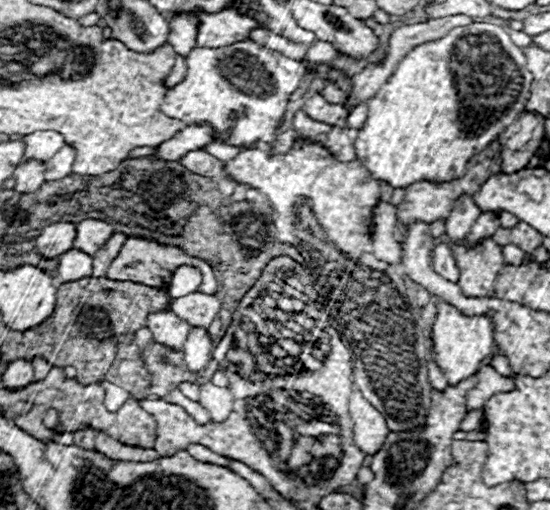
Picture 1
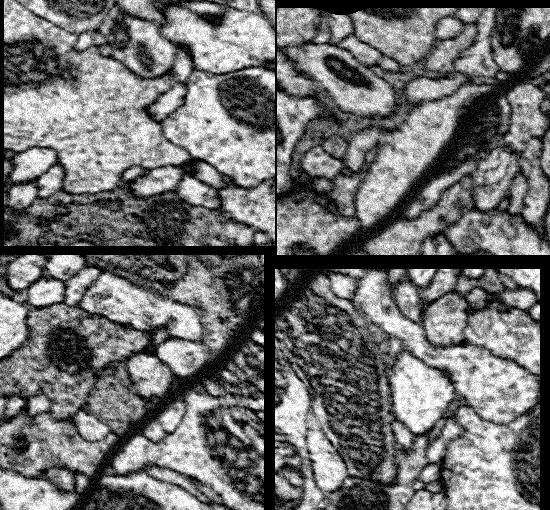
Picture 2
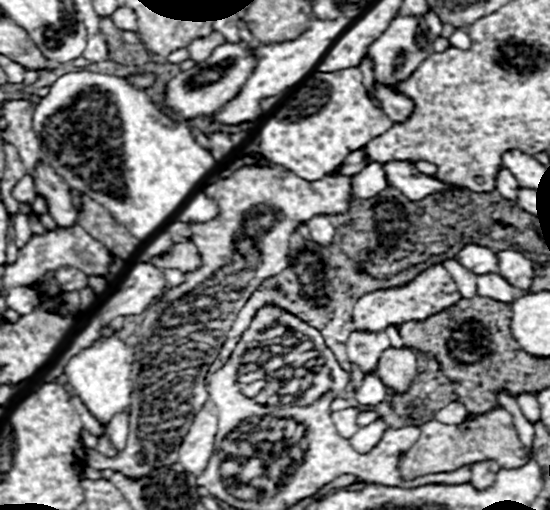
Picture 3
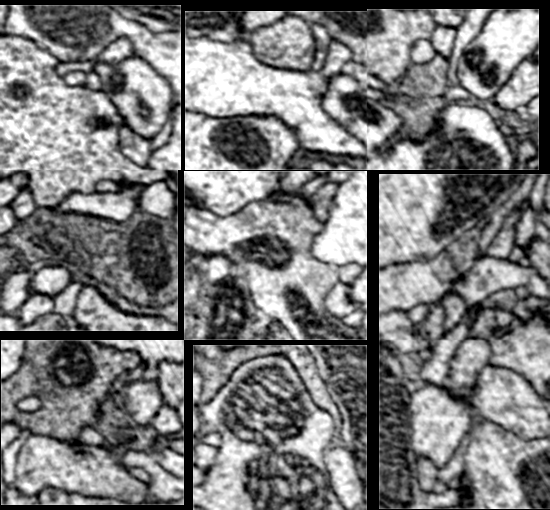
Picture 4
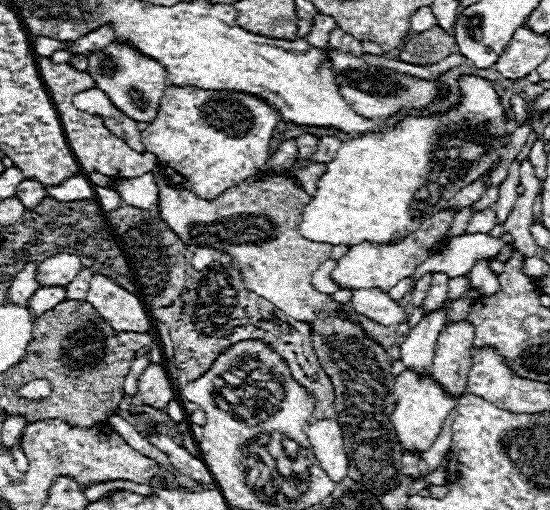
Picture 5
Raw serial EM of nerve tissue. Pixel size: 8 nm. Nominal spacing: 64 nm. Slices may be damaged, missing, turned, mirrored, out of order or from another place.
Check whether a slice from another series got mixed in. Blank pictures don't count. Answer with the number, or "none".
none

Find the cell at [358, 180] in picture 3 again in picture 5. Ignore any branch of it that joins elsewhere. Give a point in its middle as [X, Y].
[142, 192]

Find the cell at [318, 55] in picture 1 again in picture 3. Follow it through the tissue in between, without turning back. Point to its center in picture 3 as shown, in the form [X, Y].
[309, 120]

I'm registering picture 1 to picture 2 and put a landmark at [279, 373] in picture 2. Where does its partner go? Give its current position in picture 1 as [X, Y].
[322, 342]

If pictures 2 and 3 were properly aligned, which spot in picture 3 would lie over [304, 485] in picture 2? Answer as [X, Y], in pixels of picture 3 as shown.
[219, 471]

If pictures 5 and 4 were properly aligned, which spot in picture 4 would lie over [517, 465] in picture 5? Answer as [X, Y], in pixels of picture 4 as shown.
[528, 491]

